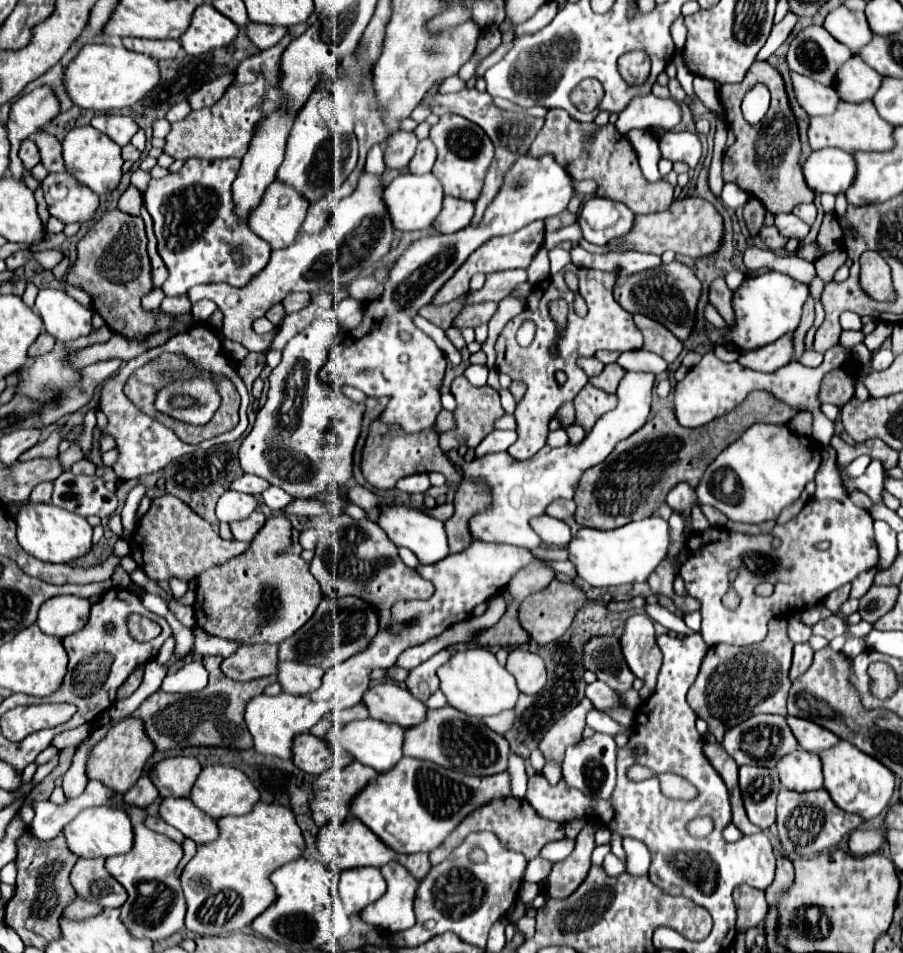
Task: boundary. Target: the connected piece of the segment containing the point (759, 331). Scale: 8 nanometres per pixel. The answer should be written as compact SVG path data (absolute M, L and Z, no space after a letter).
M772 271L752 279L744 279L744 283L734 291L736 327L730 329L726 337L732 339L736 347L744 351L774 343L776 339L796 331L796 327L800 325L806 299L808 299L808 287L784 273Z

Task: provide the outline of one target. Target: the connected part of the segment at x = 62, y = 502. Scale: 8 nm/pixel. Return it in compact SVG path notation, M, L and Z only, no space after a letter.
M64 471L54 481L52 503L82 517L98 515L100 519L106 519L114 513L118 499L104 487L104 481L100 477L74 475L70 471Z

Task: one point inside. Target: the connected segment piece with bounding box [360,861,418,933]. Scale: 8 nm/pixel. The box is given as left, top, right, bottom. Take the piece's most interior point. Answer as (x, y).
(396, 908)

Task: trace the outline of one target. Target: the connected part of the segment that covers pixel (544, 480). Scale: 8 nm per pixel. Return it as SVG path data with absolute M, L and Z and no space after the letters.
M626 373L618 385L618 405L616 409L604 413L590 433L578 445L564 445L564 447L550 447L544 445L532 459L528 461L514 461L506 451L488 453L484 457L476 457L472 463L464 463L464 477L476 479L482 477L490 483L494 505L470 519L470 533L474 539L484 543L508 543L520 545L528 549L536 549L542 545L542 539L530 527L530 519L536 515L544 515L546 507L560 499L572 499L578 479L588 467L602 463L620 443L636 433L650 415L652 403L652 387L654 387L654 373Z

